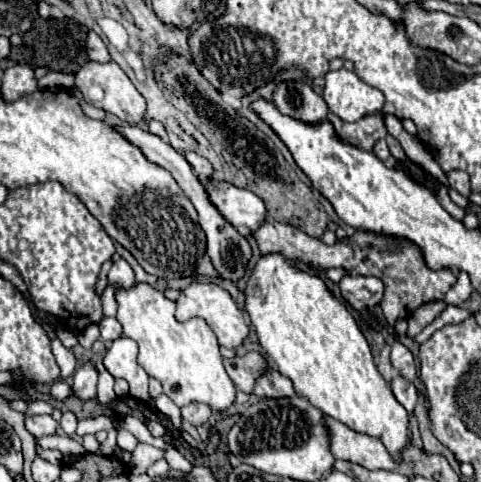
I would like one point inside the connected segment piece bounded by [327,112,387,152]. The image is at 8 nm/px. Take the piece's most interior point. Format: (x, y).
(364, 133)

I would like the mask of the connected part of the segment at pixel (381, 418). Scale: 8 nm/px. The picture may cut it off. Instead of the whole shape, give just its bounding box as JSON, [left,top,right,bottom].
[245,254,411,462]

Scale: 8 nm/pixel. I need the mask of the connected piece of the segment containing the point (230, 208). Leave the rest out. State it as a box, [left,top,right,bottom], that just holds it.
[203,178,267,232]

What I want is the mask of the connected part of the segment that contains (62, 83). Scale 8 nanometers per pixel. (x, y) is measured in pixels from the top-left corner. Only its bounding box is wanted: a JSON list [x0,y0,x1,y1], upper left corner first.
[38,71,74,90]

